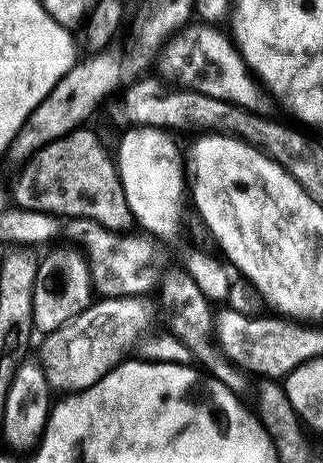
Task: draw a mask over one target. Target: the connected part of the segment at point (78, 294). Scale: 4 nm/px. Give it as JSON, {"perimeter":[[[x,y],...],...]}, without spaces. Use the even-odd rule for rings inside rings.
{"perimeter":[[[53,245],[45,258],[39,259],[34,280],[34,300],[32,301],[32,324],[41,335],[62,328],[78,312],[82,312],[94,300],[91,268],[88,258],[79,245]]]}

